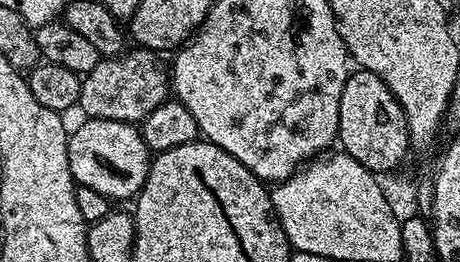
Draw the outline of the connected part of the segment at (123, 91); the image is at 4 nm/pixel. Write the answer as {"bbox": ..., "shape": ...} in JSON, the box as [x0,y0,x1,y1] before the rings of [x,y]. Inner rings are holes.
{"bbox":[78,46,170,125],"shape":[[[136,46],[133,49],[133,52],[128,50],[119,56],[100,59],[94,66],[94,70],[90,70],[81,79],[78,108],[79,111],[85,112],[83,114],[85,117],[93,120],[117,120],[118,122],[139,125],[148,117],[150,110],[162,106],[162,102],[169,99],[170,76],[165,65],[164,68],[160,65],[161,57],[157,53],[149,52],[146,48]]]}

